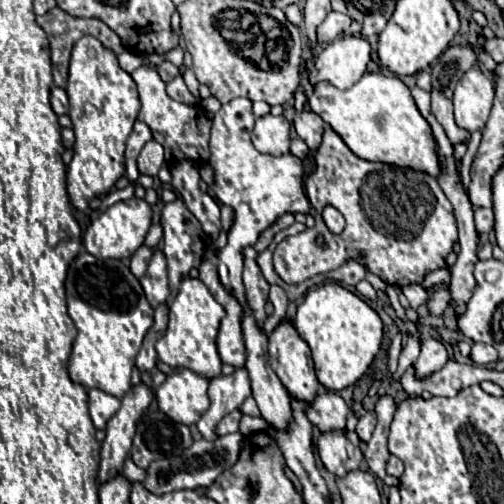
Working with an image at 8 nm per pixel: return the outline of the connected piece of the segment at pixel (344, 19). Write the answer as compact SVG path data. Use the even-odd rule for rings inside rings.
M330 12L326 20L318 26L318 44L332 42L334 38L338 38L338 34L348 30L350 24L352 24L350 16L344 16L342 12Z

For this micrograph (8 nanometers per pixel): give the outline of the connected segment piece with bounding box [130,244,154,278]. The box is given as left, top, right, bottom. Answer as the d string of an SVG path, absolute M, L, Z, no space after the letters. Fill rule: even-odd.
M142 244L136 252L134 252L134 256L132 256L132 264L130 264L130 270L132 270L132 274L134 276L142 276L144 272L146 272L146 268L148 268L148 260L152 258L152 248L148 248L146 244Z

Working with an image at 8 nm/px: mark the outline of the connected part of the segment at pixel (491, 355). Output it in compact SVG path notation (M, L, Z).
M472 344L470 360L474 364L478 364L478 366L488 366L488 364L498 360L498 352L492 346L488 346L488 344Z

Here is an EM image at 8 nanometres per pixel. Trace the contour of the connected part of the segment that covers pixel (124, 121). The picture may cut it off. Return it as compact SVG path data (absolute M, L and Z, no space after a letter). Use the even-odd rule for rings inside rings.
M82 36L74 44L66 92L70 98L68 114L76 134L74 158L68 166L66 182L72 204L78 210L84 210L90 198L110 192L116 180L124 174L126 138L138 118L140 98L136 96L132 76L120 68L114 50L106 48L94 36Z

